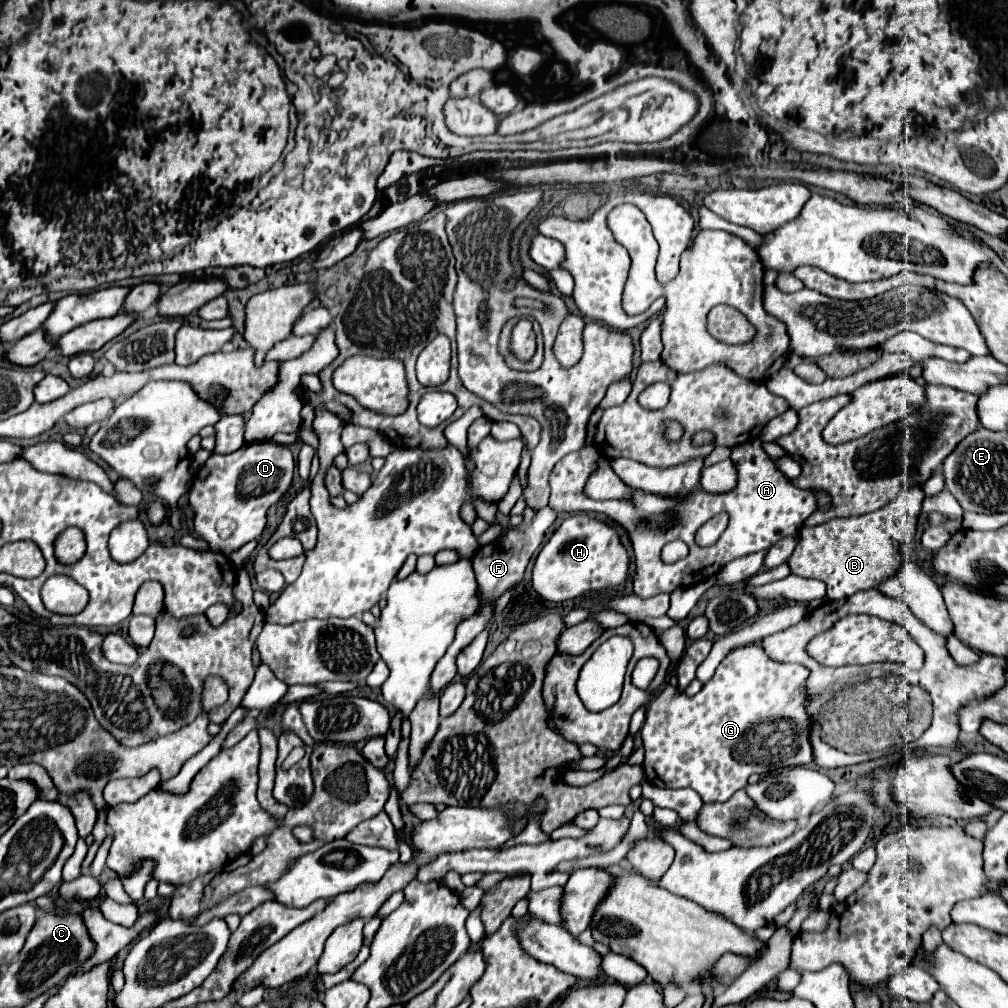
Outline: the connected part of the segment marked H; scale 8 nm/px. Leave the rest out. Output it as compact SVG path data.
M575 514L553 532L539 552L533 566L533 588L549 602L565 602L585 592L621 586L627 580L627 566L629 556L619 542L615 528L605 526L587 514Z

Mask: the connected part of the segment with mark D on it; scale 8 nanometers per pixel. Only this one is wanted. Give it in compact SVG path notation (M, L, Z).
M273 440L247 444L241 450L221 456L213 452L205 466L197 472L189 490L189 506L193 508L193 530L205 540L213 552L231 554L245 542L261 536L265 528L265 516L271 504L275 504L289 488L295 462L287 446Z

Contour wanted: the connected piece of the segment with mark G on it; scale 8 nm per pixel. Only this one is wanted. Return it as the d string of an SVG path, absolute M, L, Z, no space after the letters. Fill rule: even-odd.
M747 644L741 648L731 650L731 654L719 664L717 672L713 674L713 678L701 688L699 694L695 696L687 696L687 694L677 694L677 690L673 686L665 686L657 698L653 698L647 706L645 712L645 724L641 728L641 740L643 740L643 748L645 748L645 762L643 762L643 770L645 776L651 784L657 786L657 778L665 788L693 788L695 792L699 792L699 796L703 798L703 802L725 802L733 796L733 792L737 792L739 788L747 786L747 778L751 774L769 774L775 768L787 768L787 766L809 766L813 764L813 746L811 746L811 714L807 712L807 678L809 678L809 668L805 668L803 664L781 664L777 660L769 660L769 656L765 656L765 650L759 644Z

